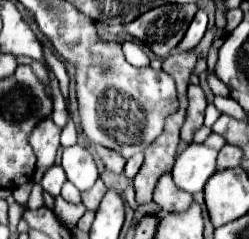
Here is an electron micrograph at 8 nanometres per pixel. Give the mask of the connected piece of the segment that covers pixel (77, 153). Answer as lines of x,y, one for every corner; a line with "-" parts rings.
74,144
70,148
64,148
62,168
66,170
68,180
80,192
86,192
98,180
98,168
96,168
96,162
94,162
92,154
86,148
78,146
78,144

